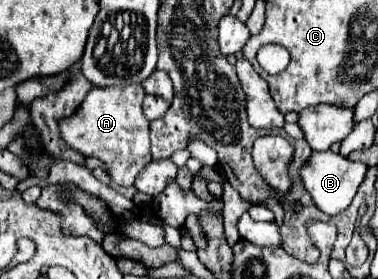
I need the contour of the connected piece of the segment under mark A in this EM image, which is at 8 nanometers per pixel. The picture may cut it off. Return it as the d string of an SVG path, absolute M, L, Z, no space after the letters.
M142 85L126 87L92 87L78 111L70 119L62 119L62 139L84 157L96 157L108 165L112 181L122 187L132 187L140 169L152 161L150 157L150 129L142 113L144 89Z

